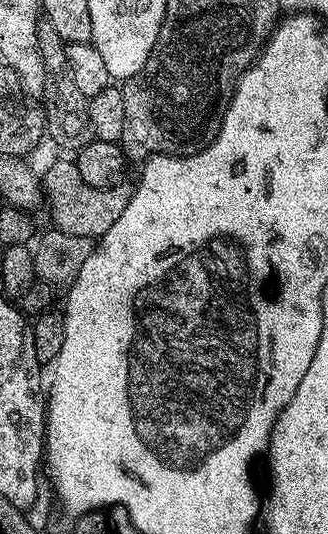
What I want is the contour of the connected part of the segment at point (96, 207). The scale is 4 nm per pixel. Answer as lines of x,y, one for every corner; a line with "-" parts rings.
61,159
42,174
42,192
45,207
49,209
54,228
76,236
99,239
119,219
129,204
133,189
128,182
112,186
111,189
95,189
79,177
74,160

